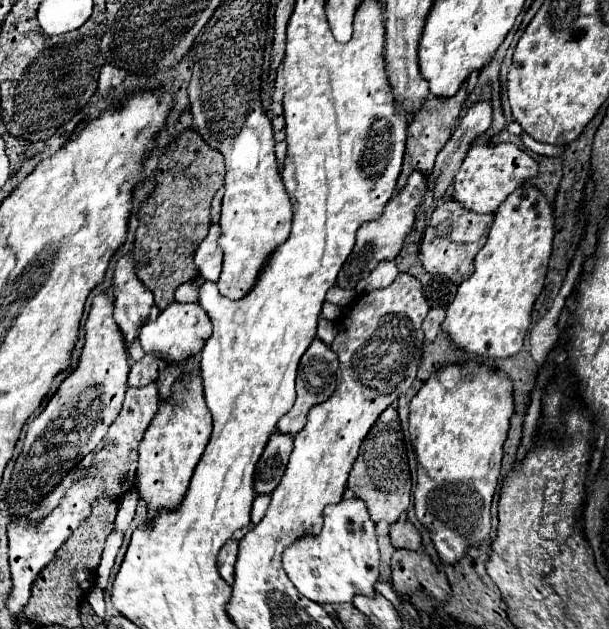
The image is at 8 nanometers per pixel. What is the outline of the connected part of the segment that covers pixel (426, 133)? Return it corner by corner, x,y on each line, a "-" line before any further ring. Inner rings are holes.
467,81
459,87
459,91
453,97
445,97
445,99
443,97
429,97
425,101
425,105
413,115
413,121
407,127
407,147
405,147
403,171
399,175
397,187
403,187
403,183
407,183
407,175
411,175
411,171
415,171
415,169
431,173
435,157
445,147
447,139
451,137
453,123
455,123
455,119
459,119
459,113
463,109
465,101
467,101

